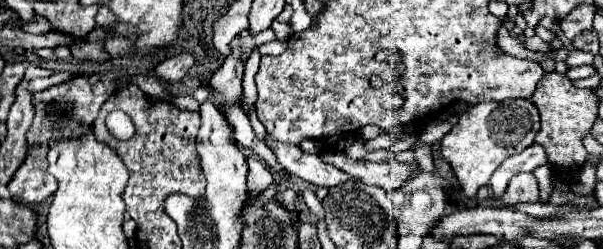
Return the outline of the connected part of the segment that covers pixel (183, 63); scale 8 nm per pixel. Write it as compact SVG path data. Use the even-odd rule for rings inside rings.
M183 53L183 55L175 55L175 57L169 57L165 59L163 63L159 63L155 67L155 77L161 79L163 83L177 83L183 79L183 75L195 65L195 57L189 55L189 53Z

